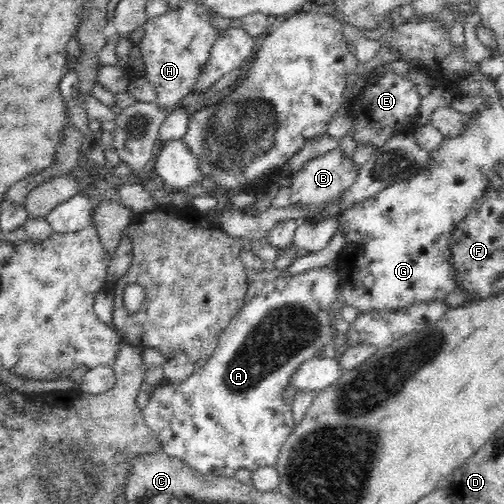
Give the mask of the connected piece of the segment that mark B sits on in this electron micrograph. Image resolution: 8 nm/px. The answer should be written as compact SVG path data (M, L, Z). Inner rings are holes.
M336 147L319 157L314 157L305 163L299 171L290 174L290 184L280 186L271 206L286 208L290 204L307 204L307 208L324 208L324 204L332 204L344 190L348 190L356 176L359 168L352 162L353 157L347 156L340 147Z

